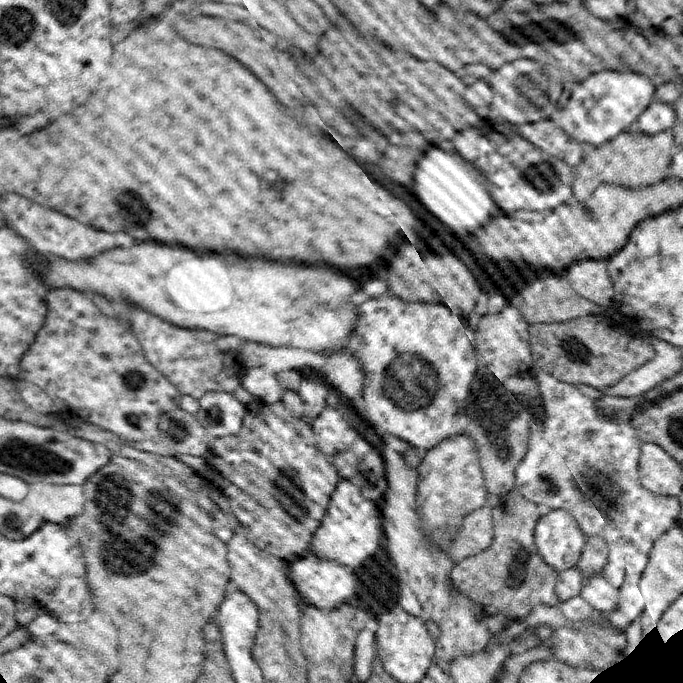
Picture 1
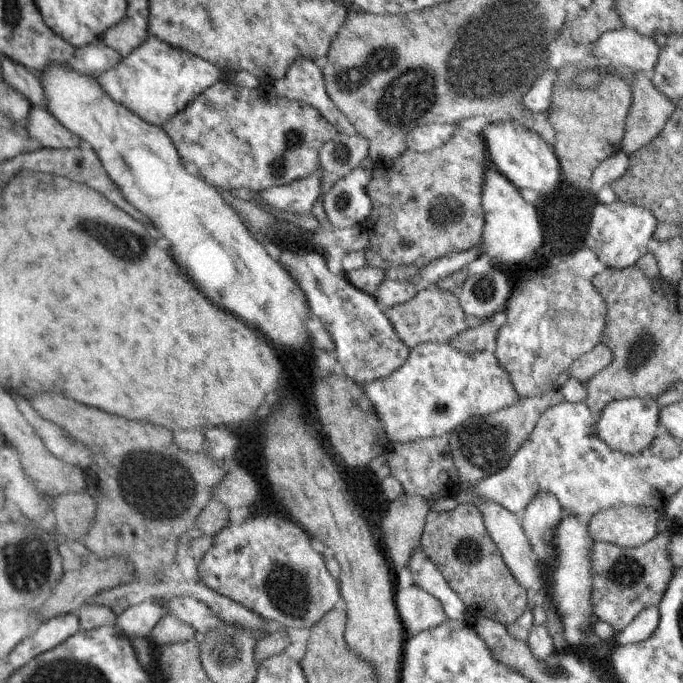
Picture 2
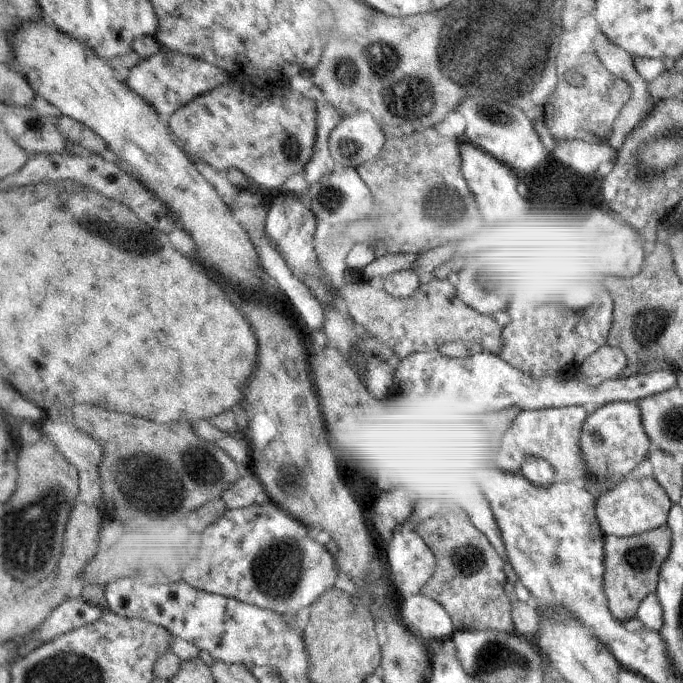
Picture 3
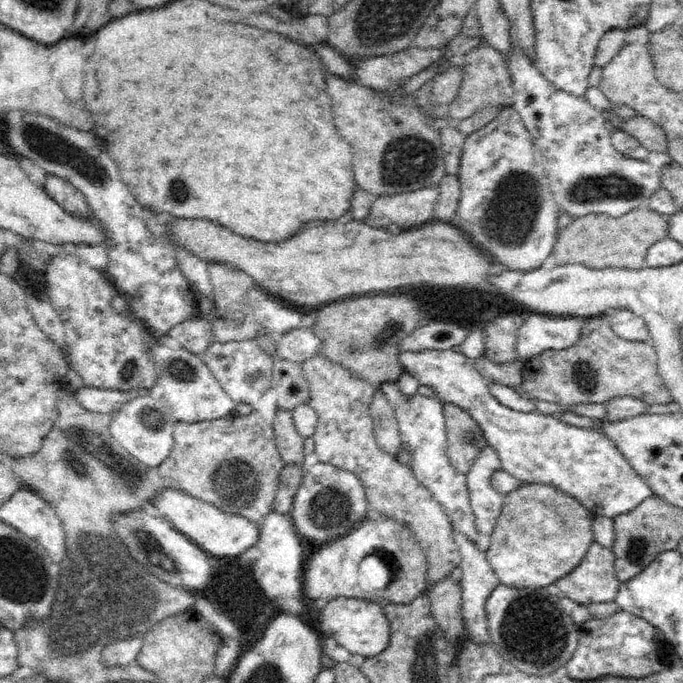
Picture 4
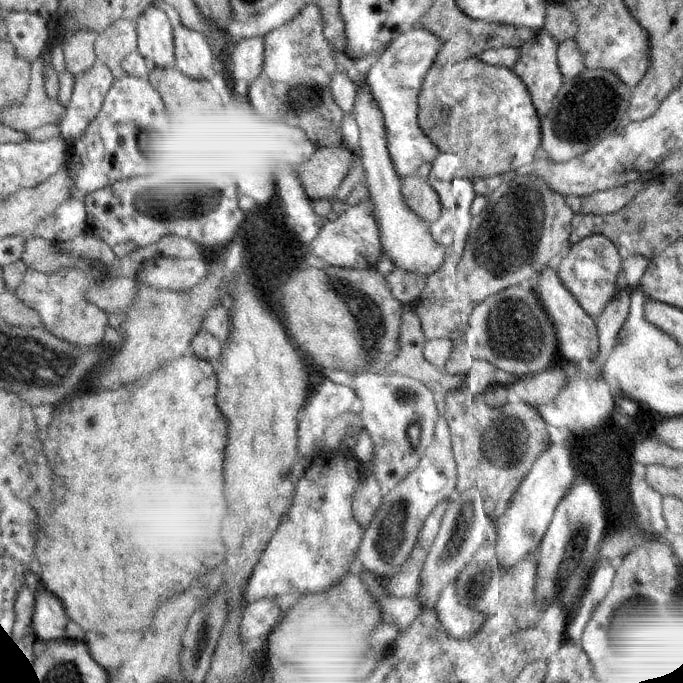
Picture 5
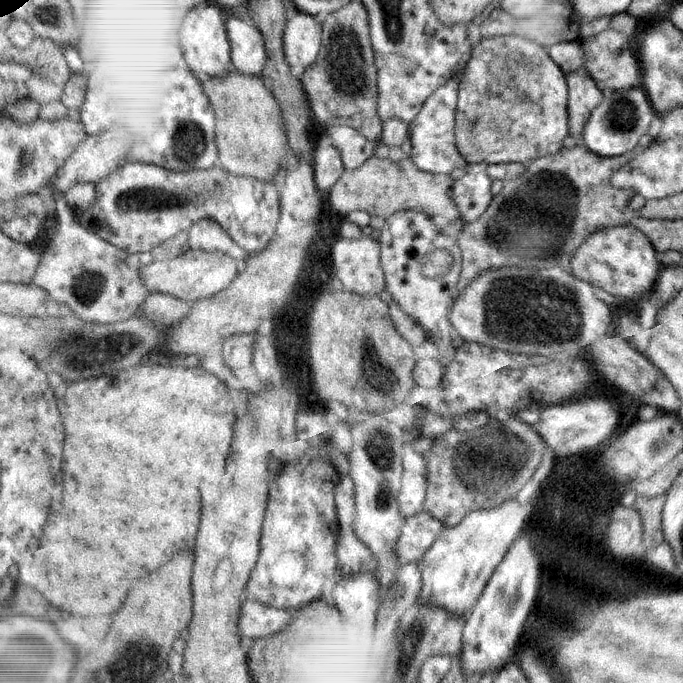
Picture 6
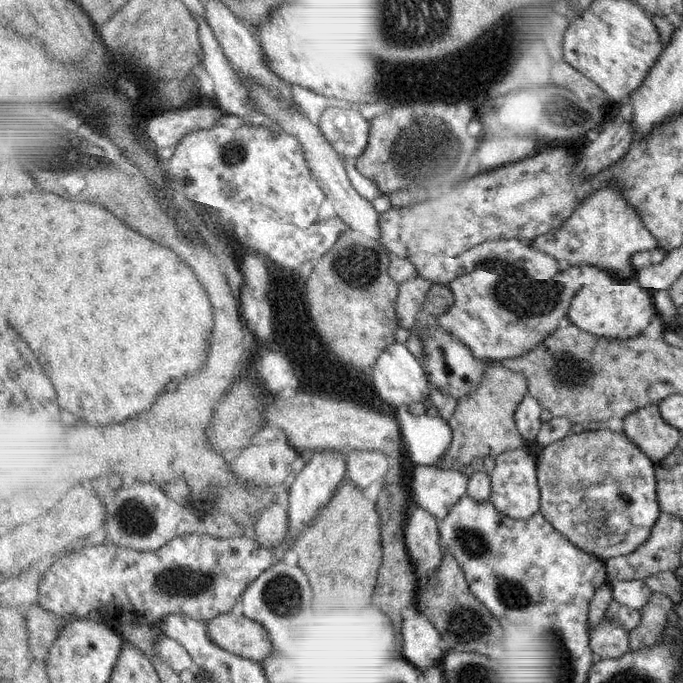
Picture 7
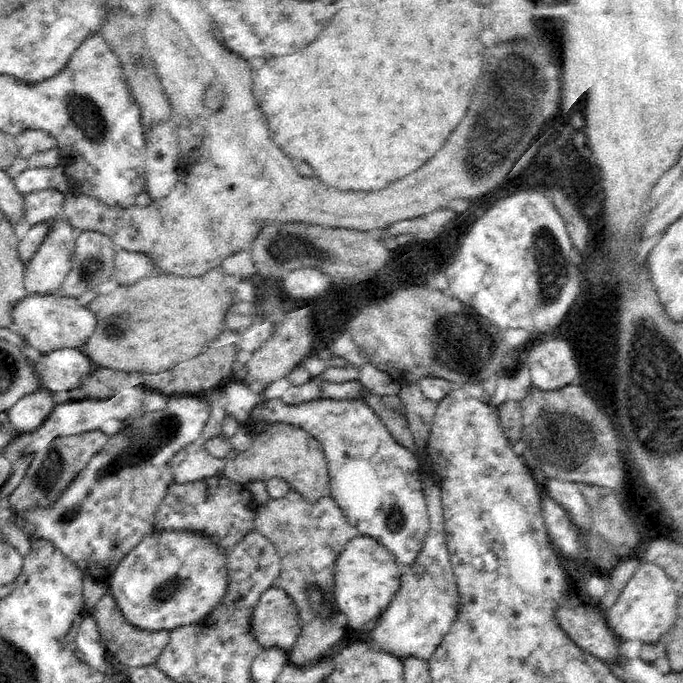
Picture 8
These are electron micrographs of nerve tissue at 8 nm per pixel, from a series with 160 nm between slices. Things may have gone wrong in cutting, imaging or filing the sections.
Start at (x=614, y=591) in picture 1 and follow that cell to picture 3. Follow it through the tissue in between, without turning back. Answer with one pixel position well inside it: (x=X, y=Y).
(x=676, y=422)

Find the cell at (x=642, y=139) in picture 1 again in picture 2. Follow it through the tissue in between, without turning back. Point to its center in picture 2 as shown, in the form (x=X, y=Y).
(x=350, y=682)

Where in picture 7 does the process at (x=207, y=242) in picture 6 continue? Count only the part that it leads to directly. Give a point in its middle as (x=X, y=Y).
(x=273, y=527)

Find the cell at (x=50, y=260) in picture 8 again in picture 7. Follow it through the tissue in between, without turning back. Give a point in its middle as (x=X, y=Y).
(x=239, y=634)

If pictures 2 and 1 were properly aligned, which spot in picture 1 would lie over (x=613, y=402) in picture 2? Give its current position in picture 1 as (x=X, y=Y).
(x=530, y=526)

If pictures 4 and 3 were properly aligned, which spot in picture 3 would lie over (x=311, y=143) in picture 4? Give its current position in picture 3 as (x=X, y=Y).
(x=145, y=381)

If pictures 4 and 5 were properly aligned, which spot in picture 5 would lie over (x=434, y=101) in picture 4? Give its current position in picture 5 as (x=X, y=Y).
(x=91, y=290)

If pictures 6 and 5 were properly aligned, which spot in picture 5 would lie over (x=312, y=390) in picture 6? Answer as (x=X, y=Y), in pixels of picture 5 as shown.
(x=306, y=380)

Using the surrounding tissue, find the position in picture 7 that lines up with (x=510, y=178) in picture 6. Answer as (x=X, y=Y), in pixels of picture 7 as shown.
(x=570, y=411)

